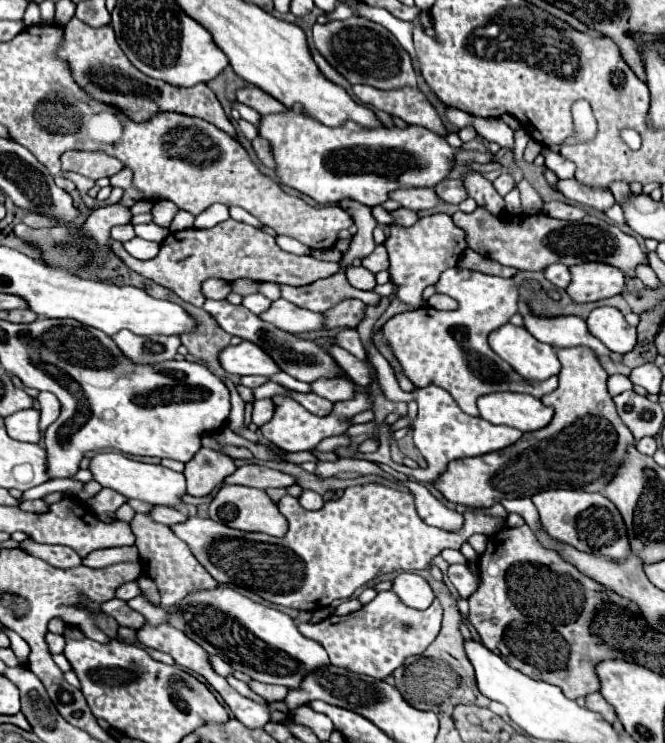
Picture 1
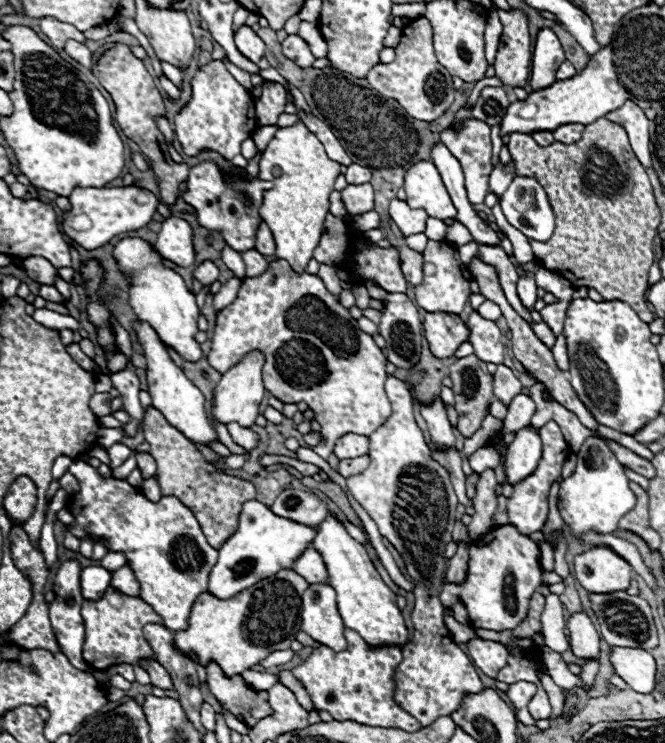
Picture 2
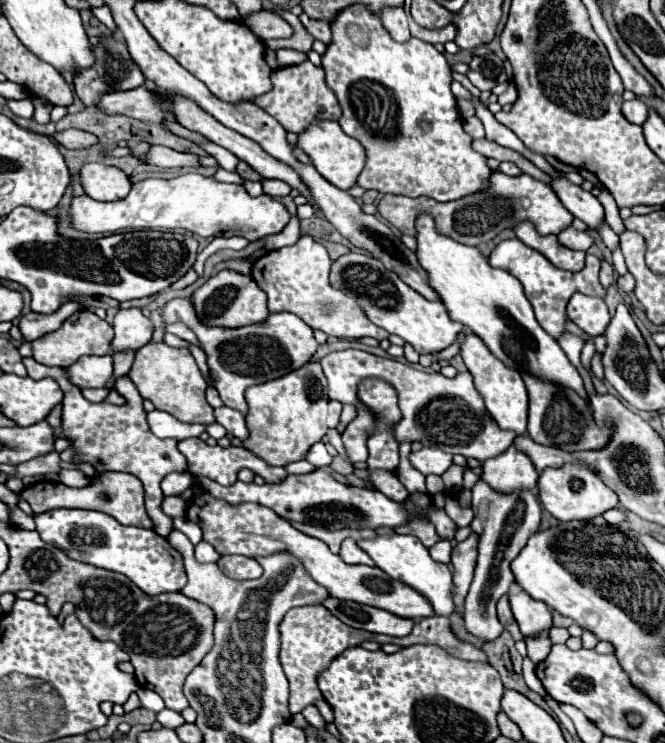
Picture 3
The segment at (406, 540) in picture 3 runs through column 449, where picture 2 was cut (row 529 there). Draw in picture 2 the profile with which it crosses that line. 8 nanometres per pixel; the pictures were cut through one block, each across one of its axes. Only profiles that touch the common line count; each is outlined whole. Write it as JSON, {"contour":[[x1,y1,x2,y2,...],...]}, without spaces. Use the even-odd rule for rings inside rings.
{"contour":[[588,438,576,454,576,470,570,478,560,482,558,492,558,512,568,526,570,534,580,540,586,532,612,534,618,528,618,520,630,512,636,504,632,490,628,488,628,478,622,472,622,464,610,452,610,448,598,440]]}

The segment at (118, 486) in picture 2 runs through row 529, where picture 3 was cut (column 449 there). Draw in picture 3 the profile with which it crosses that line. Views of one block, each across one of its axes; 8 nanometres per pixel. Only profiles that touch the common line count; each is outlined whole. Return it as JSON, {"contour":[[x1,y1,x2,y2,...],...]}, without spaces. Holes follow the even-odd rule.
{"contour":[[352,4,340,10,330,22,332,42,322,54,322,68,326,72,326,84,336,94,342,116,342,130,356,138,368,154,366,166,358,176,358,186,378,190,382,194,404,194,410,198,430,196,438,202,458,200,468,192,482,188,490,176,486,158,472,150,472,138,462,128,456,98,450,90,452,74,444,54,432,44,418,38,410,38,400,44,392,40,388,30,382,26,380,16,366,4]]}

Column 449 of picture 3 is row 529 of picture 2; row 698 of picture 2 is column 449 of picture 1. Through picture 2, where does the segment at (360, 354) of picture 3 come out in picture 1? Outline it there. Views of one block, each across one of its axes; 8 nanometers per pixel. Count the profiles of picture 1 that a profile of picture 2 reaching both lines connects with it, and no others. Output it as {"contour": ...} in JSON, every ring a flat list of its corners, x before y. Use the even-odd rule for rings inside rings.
{"contour":[[428,386,422,390,414,390,412,394,404,392,402,396,404,396,404,402,410,402,410,400,418,402,418,416,412,422,412,436,414,436,414,444,418,446,418,450,422,452,422,456,428,462,426,470,408,470,408,476,412,476,418,482,436,480,440,476,440,472,444,472,444,468,452,460,504,450,504,448,512,446,522,436,522,432,516,428,494,426,482,418,464,414,458,408,458,404,452,400,452,396,442,388]]}

